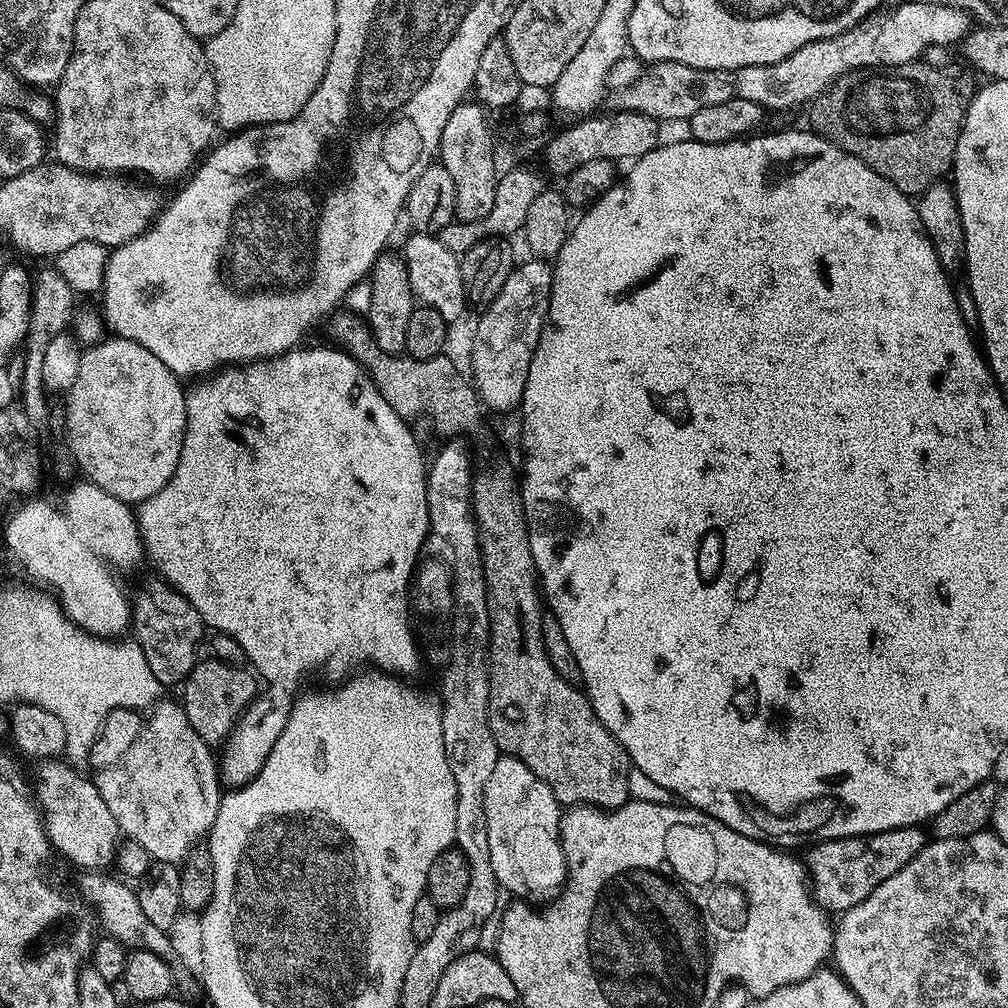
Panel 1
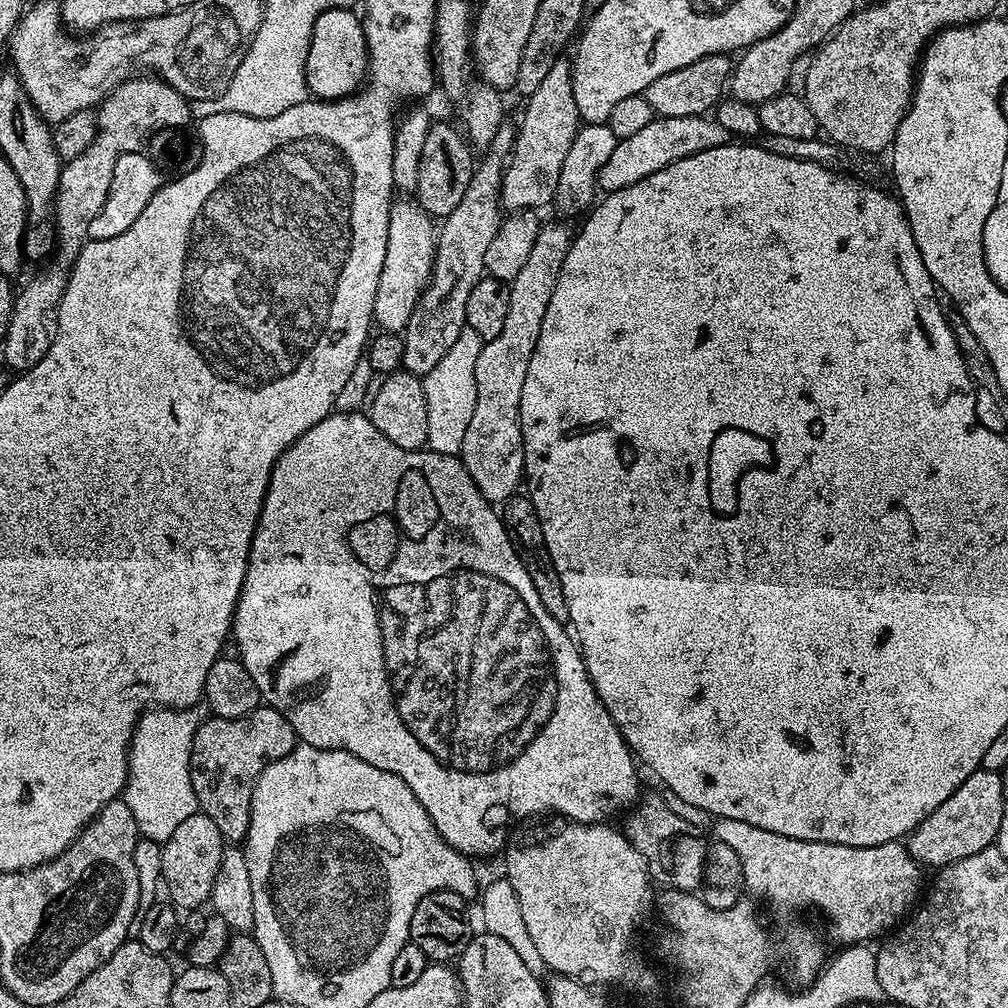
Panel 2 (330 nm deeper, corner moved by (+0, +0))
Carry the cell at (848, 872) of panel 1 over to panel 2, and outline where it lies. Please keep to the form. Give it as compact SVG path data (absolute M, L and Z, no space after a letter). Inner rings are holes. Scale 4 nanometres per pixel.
M981 767L979 772L970 774L970 778L966 778L966 782L962 782L962 786L958 786L958 790L954 790L954 794L950 794L950 798L946 798L938 810L934 810L934 814L930 814L914 831L908 833L908 852L925 869L939 870L962 858L970 858L970 854L978 854L978 850L993 847L1006 807L1004 796L1006 789L1002 786L1000 772Z

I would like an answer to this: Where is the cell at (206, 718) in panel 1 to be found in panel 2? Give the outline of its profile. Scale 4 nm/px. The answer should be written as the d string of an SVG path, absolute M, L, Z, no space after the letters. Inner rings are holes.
M267 706L255 708L242 718L222 718L221 716L209 715L207 718L201 719L198 730L192 739L190 782L194 786L199 811L214 818L214 822L221 834L224 835L225 841L240 842L248 835L252 795L260 772L273 760L292 752L297 743L298 737L290 726L290 722L286 722L286 718L282 718L282 714L278 714L278 710Z

